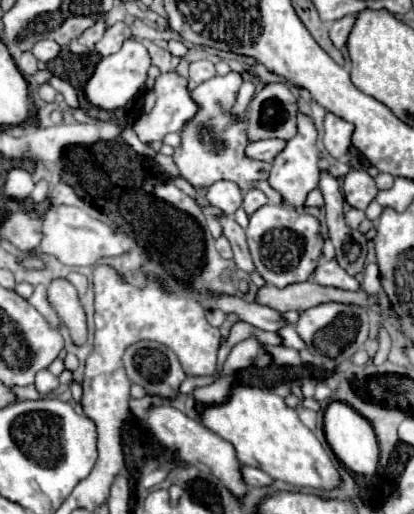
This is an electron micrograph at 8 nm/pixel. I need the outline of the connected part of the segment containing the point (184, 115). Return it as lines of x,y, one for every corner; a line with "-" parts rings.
161,72
155,78
153,90
155,90
155,96
157,96
153,110
147,112
143,118
139,118
133,124
133,130
137,132
141,142
157,142
157,140
163,140
163,136
169,134
169,132
181,132
183,126
199,112
199,106
191,98
191,92
187,88
187,80
183,76
179,76
177,72

